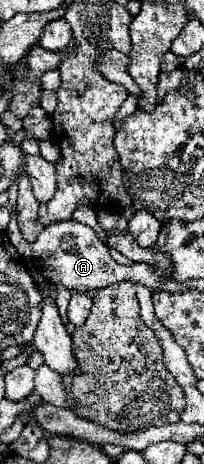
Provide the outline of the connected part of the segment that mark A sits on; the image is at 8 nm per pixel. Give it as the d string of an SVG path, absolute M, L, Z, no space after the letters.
M76 220L56 222L46 226L38 240L32 244L32 260L36 268L40 268L40 274L46 280L52 280L52 284L64 284L68 290L92 290L92 288L106 288L110 284L118 284L124 280L138 282L148 286L150 290L156 290L158 280L164 278L160 272L148 268L148 264L130 264L122 266L108 254L108 248L98 240L96 232L80 224Z

